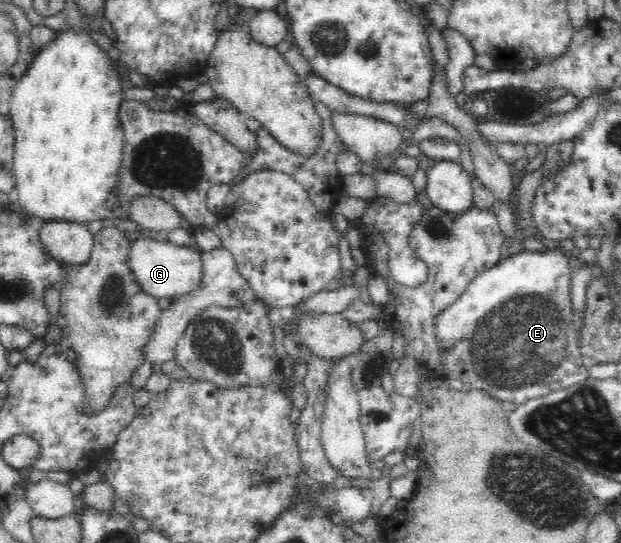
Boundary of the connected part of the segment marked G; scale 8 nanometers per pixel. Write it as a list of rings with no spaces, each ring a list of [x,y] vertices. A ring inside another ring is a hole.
[[[137,237],[129,244],[127,263],[131,273],[136,277],[136,282],[146,293],[161,300],[164,304],[200,286],[202,259],[200,253],[192,245],[177,246],[169,240]]]

